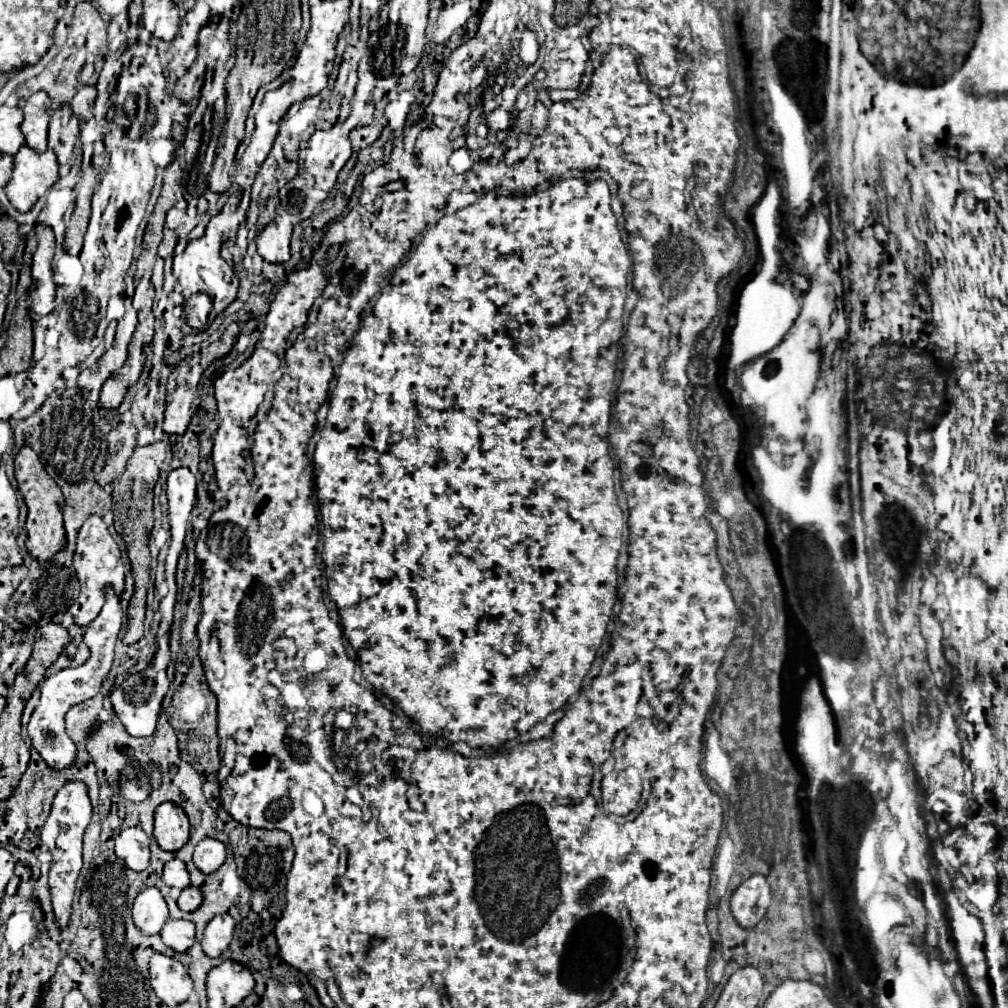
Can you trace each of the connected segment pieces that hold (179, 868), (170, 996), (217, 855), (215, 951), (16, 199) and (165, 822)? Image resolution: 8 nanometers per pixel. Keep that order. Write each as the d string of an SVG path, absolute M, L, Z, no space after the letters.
M178 857L170 859L166 865L164 865L164 875L162 875L164 883L168 887L176 887L176 889L184 889L190 885L190 877L188 877L188 869L186 869L186 863Z
M154 953L150 959L150 985L166 1005L178 1005L192 993L188 969L178 959L164 953Z
M206 837L194 849L194 865L206 875L216 873L224 865L224 859L226 859L226 847L216 839Z
M216 915L204 929L202 949L208 957L220 957L234 933L234 919L230 915Z
M22 145L14 155L14 173L6 185L6 195L18 211L28 211L46 195L58 179L58 159L52 149L44 153Z
M160 803L154 813L154 837L166 851L178 851L188 841L190 825L182 807L176 803Z

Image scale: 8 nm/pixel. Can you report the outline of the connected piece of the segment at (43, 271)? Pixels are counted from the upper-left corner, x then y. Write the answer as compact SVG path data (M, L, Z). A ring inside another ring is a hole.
M42 227L38 233L38 249L32 259L32 311L38 315L48 315L54 309L56 283L52 281L52 257L54 257L54 233L50 227Z

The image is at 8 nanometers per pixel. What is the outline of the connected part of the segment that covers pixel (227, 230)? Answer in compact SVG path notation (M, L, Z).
M214 215L208 225L206 225L206 233L200 237L200 239L194 239L188 243L186 251L178 257L176 261L176 273L178 273L178 281L182 285L182 295L184 299L188 299L192 293L198 293L198 291L204 291L212 297L212 303L214 303L214 309L212 309L212 315L218 315L222 313L234 299L236 299L236 293L238 293L238 283L234 285L234 269L220 257L220 245L228 239L228 237L234 237L238 227L242 225L244 221L220 221L220 215Z

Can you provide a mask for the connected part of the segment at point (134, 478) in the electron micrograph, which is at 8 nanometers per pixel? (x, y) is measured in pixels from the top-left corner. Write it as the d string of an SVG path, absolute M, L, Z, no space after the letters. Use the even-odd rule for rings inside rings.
M158 441L146 447L136 447L132 457L126 463L124 473L112 483L114 491L114 527L122 535L128 557L132 563L132 575L134 575L134 595L128 605L128 629L124 635L124 643L136 643L144 635L144 609L146 609L146 589L150 583L150 553L148 553L148 535L154 525L152 517L152 489L158 481L158 467L166 459L166 443Z

